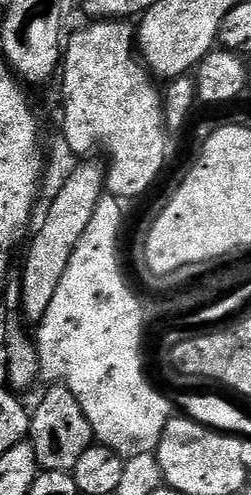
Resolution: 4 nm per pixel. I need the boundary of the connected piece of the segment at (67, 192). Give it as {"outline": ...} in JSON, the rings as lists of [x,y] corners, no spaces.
{"outline":[[[87,158],[79,162],[66,180],[65,186],[57,194],[57,198],[49,206],[49,214],[46,215],[45,226],[36,231],[30,237],[26,245],[27,257],[21,264],[23,277],[23,303],[22,315],[28,321],[38,322],[45,318],[45,310],[49,310],[49,302],[53,302],[53,294],[61,282],[61,277],[65,274],[65,269],[69,266],[69,258],[73,258],[73,250],[77,250],[77,242],[81,242],[81,234],[85,234],[85,229],[89,226],[89,221],[93,219],[93,210],[97,210],[97,202],[105,195],[105,185],[107,183],[107,174],[102,163],[98,164],[95,158]]]}

